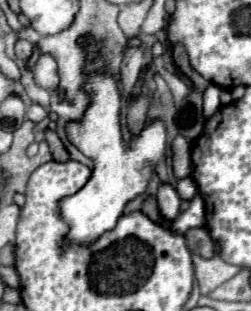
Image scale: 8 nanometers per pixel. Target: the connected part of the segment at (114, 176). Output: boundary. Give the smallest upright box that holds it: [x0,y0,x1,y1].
[60,58,166,246]

